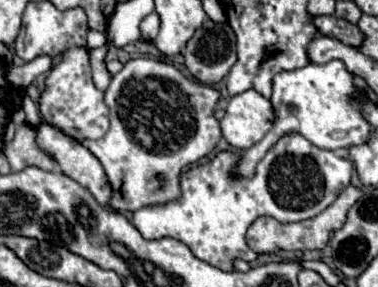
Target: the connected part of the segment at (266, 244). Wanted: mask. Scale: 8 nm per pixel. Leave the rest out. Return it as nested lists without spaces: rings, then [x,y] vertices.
[[[347,186],[347,190],[343,190],[339,194],[339,198],[327,208],[323,210],[323,214],[315,216],[315,218],[309,218],[309,220],[303,220],[303,222],[293,222],[293,224],[281,224],[281,222],[275,222],[275,218],[257,218],[249,230],[247,230],[247,244],[251,246],[251,250],[255,250],[257,254],[263,254],[263,252],[275,252],[275,250],[321,250],[329,244],[329,238],[335,230],[339,230],[343,224],[345,224],[345,218],[347,218],[347,210],[361,198],[361,190],[353,188],[353,186]]]

